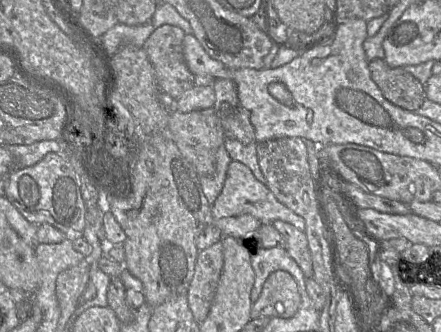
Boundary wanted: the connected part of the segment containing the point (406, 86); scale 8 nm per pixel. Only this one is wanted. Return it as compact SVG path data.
M384 59L369 62L372 80L383 96L392 104L405 110L417 111L425 100L421 82L403 67L390 67Z

